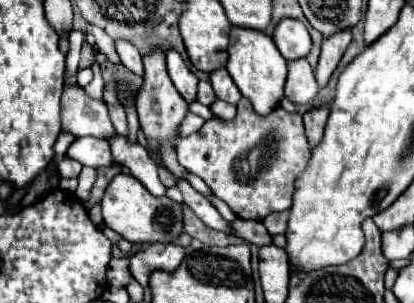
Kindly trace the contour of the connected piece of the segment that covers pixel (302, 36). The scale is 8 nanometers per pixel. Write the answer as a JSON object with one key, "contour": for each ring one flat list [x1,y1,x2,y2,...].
{"contour":[[290,17,282,19,276,25,272,39,274,39,278,51,288,61,306,57,312,47,312,41,310,41,310,35,308,35,308,29,304,27,304,23,300,23,298,19,290,19]]}

